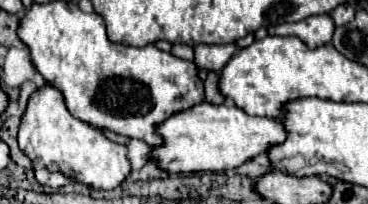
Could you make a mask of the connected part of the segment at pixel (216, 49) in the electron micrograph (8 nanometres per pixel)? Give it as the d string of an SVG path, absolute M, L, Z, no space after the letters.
M199 44L193 48L195 52L195 66L199 70L215 70L219 72L227 60L233 56L233 52L237 50L235 44L223 44L223 46L207 46L207 44Z

